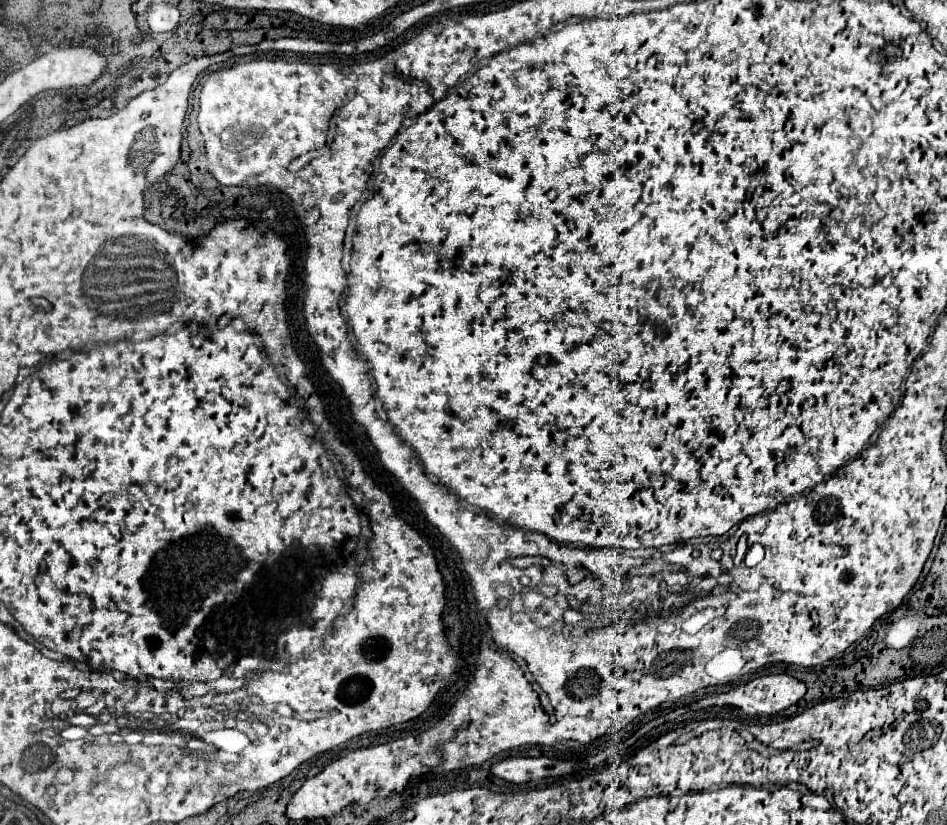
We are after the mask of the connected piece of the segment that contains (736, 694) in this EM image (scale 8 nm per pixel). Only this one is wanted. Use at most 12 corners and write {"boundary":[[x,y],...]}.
{"boundary":[[770,674],[708,702],[746,714],[776,714],[796,704],[804,682]]}

